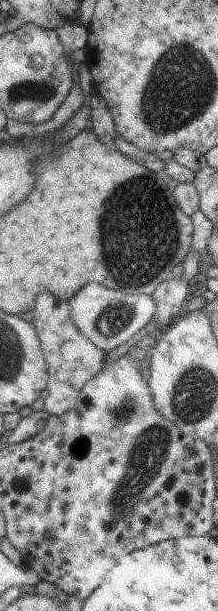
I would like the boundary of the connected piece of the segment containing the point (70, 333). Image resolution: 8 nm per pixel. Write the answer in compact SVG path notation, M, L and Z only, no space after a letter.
M43 291L37 297L37 307L27 318L41 339L45 361L49 363L49 385L47 397L44 399L44 410L51 416L65 415L78 405L83 387L105 367L106 353L77 329L71 317L71 302L61 301L53 293Z

